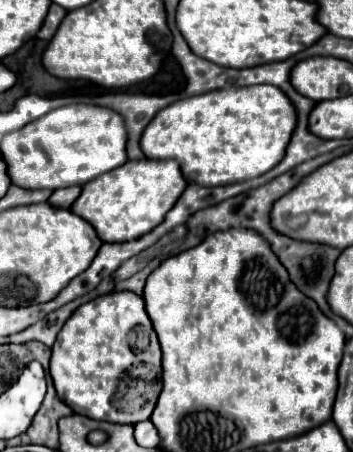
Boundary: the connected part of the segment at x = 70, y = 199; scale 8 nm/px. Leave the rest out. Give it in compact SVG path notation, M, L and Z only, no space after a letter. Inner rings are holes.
M69 186L69 190L55 190L49 202L59 208L71 208L71 204L79 198L79 194L81 194L81 186Z

